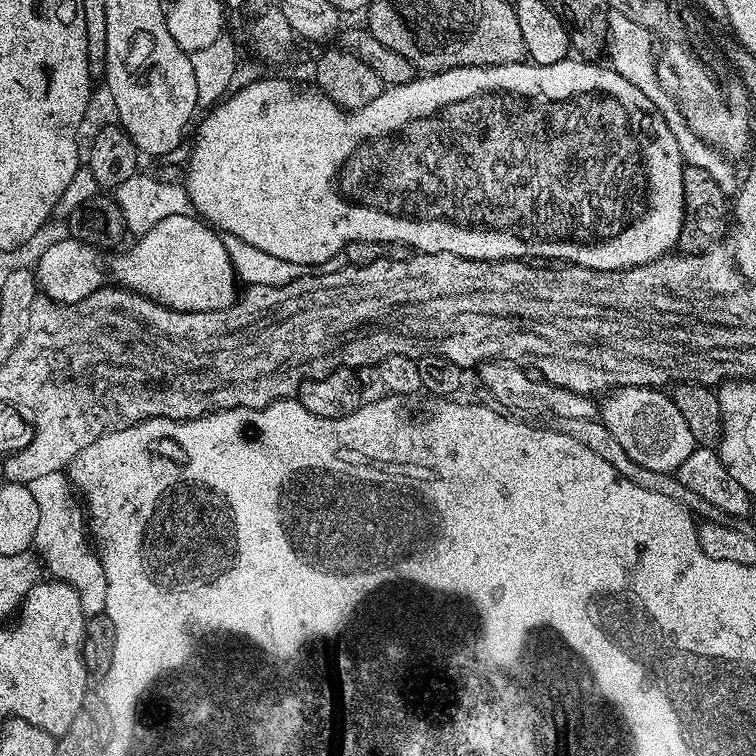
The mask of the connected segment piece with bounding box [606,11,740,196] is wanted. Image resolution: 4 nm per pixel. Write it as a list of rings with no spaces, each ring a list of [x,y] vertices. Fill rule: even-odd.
[[[609,11],[608,13],[608,42],[606,45],[606,56],[609,56],[609,65],[616,73],[621,74],[622,78],[637,86],[646,98],[657,108],[657,111],[663,112],[664,120],[670,126],[671,133],[674,134],[675,141],[679,144],[679,152],[683,156],[685,165],[698,169],[705,169],[716,182],[718,188],[722,190],[725,196],[735,195],[739,189],[740,178],[733,164],[723,153],[716,148],[709,146],[704,141],[697,138],[693,131],[686,126],[685,119],[682,118],[671,96],[665,91],[657,78],[656,61],[656,42],[655,35],[644,28],[640,23],[632,22],[624,14]]]

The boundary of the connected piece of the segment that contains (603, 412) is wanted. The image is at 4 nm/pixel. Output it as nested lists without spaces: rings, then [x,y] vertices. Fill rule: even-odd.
[[[614,388],[599,405],[598,416],[606,430],[618,438],[626,454],[649,470],[675,473],[690,458],[694,443],[690,427],[667,391],[654,388]]]

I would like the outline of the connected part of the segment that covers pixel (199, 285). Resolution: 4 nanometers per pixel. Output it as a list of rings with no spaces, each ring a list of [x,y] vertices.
[[[170,214],[170,218],[162,218],[162,222],[150,226],[150,230],[139,233],[135,240],[128,252],[118,253],[110,262],[111,281],[115,285],[140,296],[149,296],[151,300],[179,312],[222,310],[238,299],[238,279],[224,245],[224,236],[203,219],[192,214]]]

